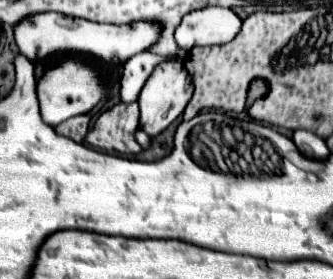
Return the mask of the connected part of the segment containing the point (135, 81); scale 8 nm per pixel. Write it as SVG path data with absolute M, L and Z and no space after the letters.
M137 53L123 65L123 75L121 75L121 101L125 105L135 103L139 97L141 87L153 73L153 69L163 63L163 61L181 61L181 57L159 57L153 53Z

